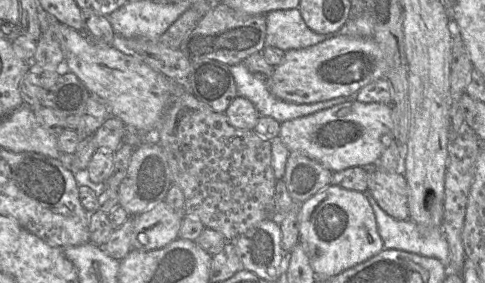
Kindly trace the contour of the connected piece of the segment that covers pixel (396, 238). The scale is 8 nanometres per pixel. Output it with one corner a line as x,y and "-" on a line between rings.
368,191
361,193
366,195
373,209
377,229
383,240
384,248
398,249
430,258
436,258
446,267
449,265
449,245
441,229
428,230
428,233
421,233
416,223
409,219
394,219
382,210

